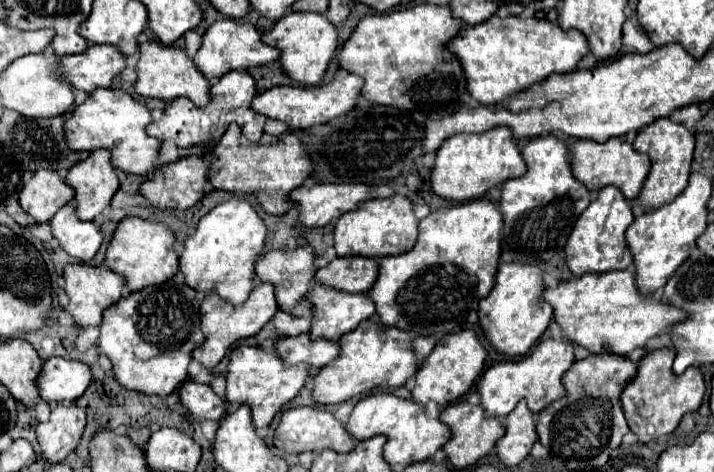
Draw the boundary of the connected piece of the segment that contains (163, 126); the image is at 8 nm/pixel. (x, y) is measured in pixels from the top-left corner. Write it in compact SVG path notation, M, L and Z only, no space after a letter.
M231 71L211 83L211 99L205 107L193 105L187 97L177 97L165 107L161 119L151 121L151 125L147 125L147 133L159 141L171 139L171 141L175 141L177 147L193 147L193 145L199 145L205 141L221 139L223 133L227 131L229 123L237 123L241 127L243 137L247 137L249 143L259 143L259 139L263 135L263 125L267 119L263 115L251 111L251 99L255 97L255 93L257 93L255 81L249 73Z

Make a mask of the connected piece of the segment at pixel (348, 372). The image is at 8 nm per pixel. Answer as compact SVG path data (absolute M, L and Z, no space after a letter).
M363 321L359 323L359 327L347 335L343 335L339 341L341 353L335 361L331 361L329 365L321 367L319 373L313 377L313 401L317 405L333 405L333 403L341 403L347 401L351 397L357 395L365 395L377 387L401 387L407 383L407 379L411 379L415 375L415 369L419 367L419 363L415 363L415 355L411 349L411 335L407 335L401 329L395 327L383 327L381 323L373 323L373 321Z

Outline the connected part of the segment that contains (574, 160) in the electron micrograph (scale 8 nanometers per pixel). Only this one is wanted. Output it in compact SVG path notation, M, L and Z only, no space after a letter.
M613 137L613 139L605 141L605 143L579 139L579 141L573 141L569 145L569 151L571 151L569 163L571 163L573 177L577 181L585 183L589 191L599 191L605 185L613 185L629 201L633 201L639 195L639 191L643 187L643 181L645 181L645 177L649 173L649 165L651 165L651 159L647 155L633 151L633 147L621 137Z

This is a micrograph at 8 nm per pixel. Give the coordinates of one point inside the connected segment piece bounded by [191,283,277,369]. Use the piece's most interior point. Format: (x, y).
(222, 325)

